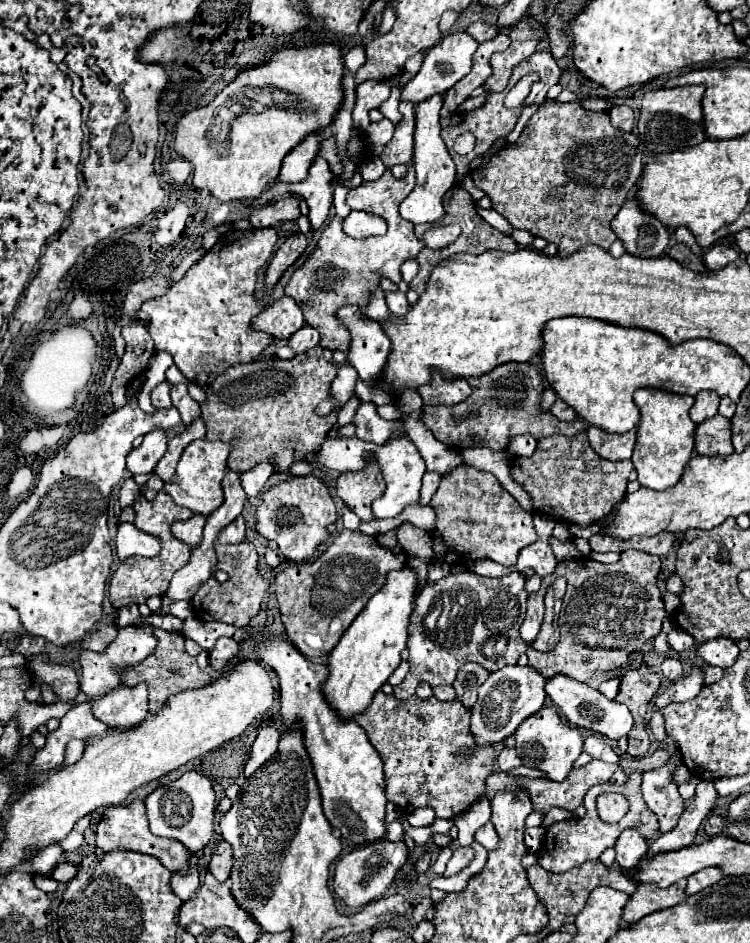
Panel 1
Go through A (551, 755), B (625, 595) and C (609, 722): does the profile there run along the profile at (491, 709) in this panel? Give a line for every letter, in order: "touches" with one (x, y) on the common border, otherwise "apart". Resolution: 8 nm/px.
A: touches (527, 718)
B: touches (537, 670)
C: touches (543, 688)

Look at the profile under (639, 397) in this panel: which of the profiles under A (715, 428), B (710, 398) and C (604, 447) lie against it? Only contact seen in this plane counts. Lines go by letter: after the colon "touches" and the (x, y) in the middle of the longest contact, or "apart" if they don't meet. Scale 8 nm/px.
A: touches (694, 439)
B: touches (689, 411)
C: touches (634, 444)

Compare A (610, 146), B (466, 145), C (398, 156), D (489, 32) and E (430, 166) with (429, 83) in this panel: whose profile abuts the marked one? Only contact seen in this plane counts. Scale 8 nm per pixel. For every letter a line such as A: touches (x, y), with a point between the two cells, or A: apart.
A: apart
B: apart
C: touches (408, 101)
D: touches (472, 37)
E: touches (427, 98)

